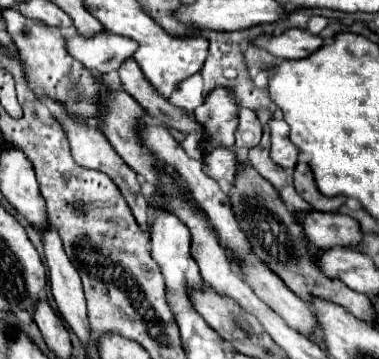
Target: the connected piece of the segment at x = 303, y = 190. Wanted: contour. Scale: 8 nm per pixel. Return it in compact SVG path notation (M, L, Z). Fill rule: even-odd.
M300 161L294 169L294 187L296 187L298 195L302 199L306 199L312 205L312 209L316 209L316 211L338 211L340 205L346 203L344 195L324 197L314 183L314 177L312 177L308 163L304 163L304 161Z

